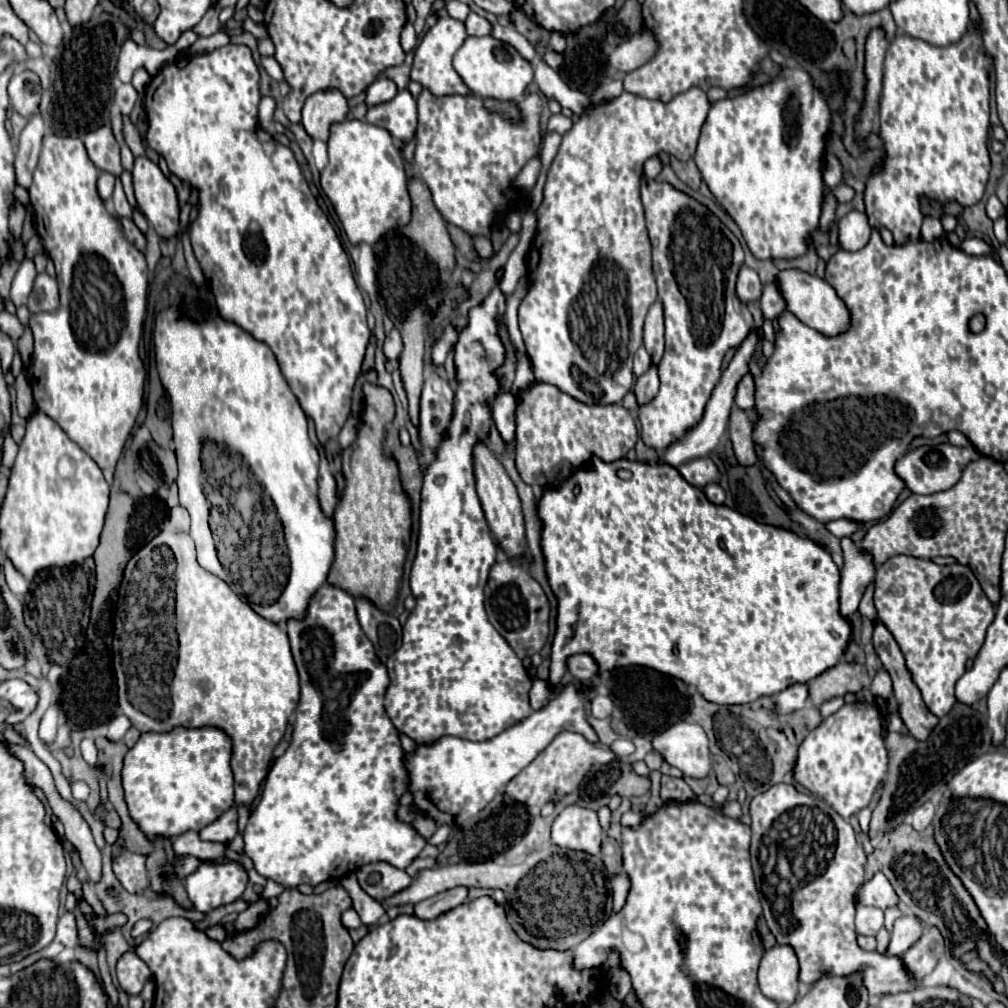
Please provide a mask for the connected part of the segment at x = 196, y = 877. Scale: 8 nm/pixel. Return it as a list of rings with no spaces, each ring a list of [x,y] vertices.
[[[231,861],[223,865],[201,863],[201,867],[185,879],[185,889],[193,907],[203,913],[239,899],[245,887],[247,871]]]

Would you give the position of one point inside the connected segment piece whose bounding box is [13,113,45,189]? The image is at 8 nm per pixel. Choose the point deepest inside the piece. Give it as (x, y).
(29, 147)

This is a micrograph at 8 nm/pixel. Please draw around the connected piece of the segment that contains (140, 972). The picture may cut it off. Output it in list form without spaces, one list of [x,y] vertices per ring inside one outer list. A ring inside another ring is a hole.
[[[127,951],[117,961],[117,981],[127,995],[139,995],[147,977],[151,977],[149,967],[135,957],[133,951]]]

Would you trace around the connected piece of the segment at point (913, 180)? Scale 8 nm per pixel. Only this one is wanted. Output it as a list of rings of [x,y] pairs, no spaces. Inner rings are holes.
[[[975,21],[959,43],[947,47],[935,47],[911,35],[897,35],[885,55],[883,97],[879,103],[879,137],[883,141],[885,157],[873,169],[865,183],[865,213],[873,229],[889,229],[895,243],[919,241],[919,229],[923,213],[919,207],[921,197],[935,199],[939,203],[957,201],[963,207],[981,201],[991,159],[987,149],[989,139],[989,77],[995,71],[993,57],[983,45],[981,21]]]

